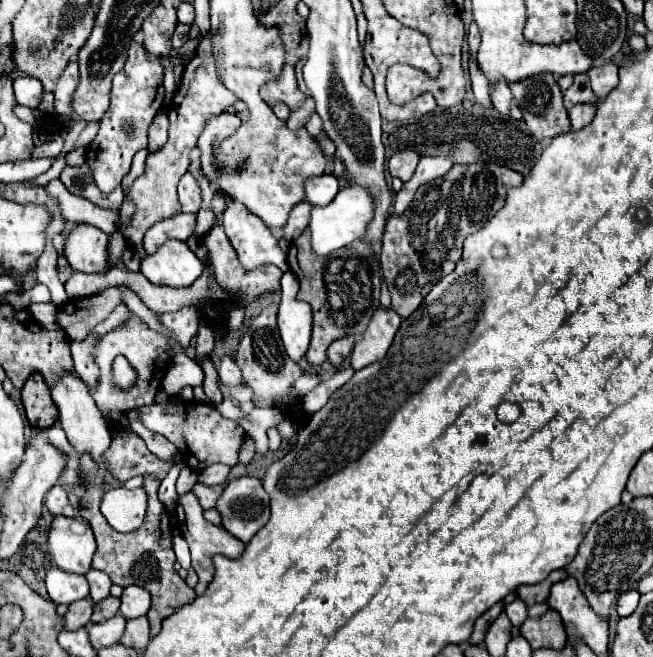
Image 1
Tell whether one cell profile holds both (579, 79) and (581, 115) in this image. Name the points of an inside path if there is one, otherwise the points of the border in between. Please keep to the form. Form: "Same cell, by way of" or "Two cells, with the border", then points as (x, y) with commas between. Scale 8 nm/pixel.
Two cells, with the border (570, 112), (571, 109), (574, 106), (577, 106), (578, 104), (597, 105)

